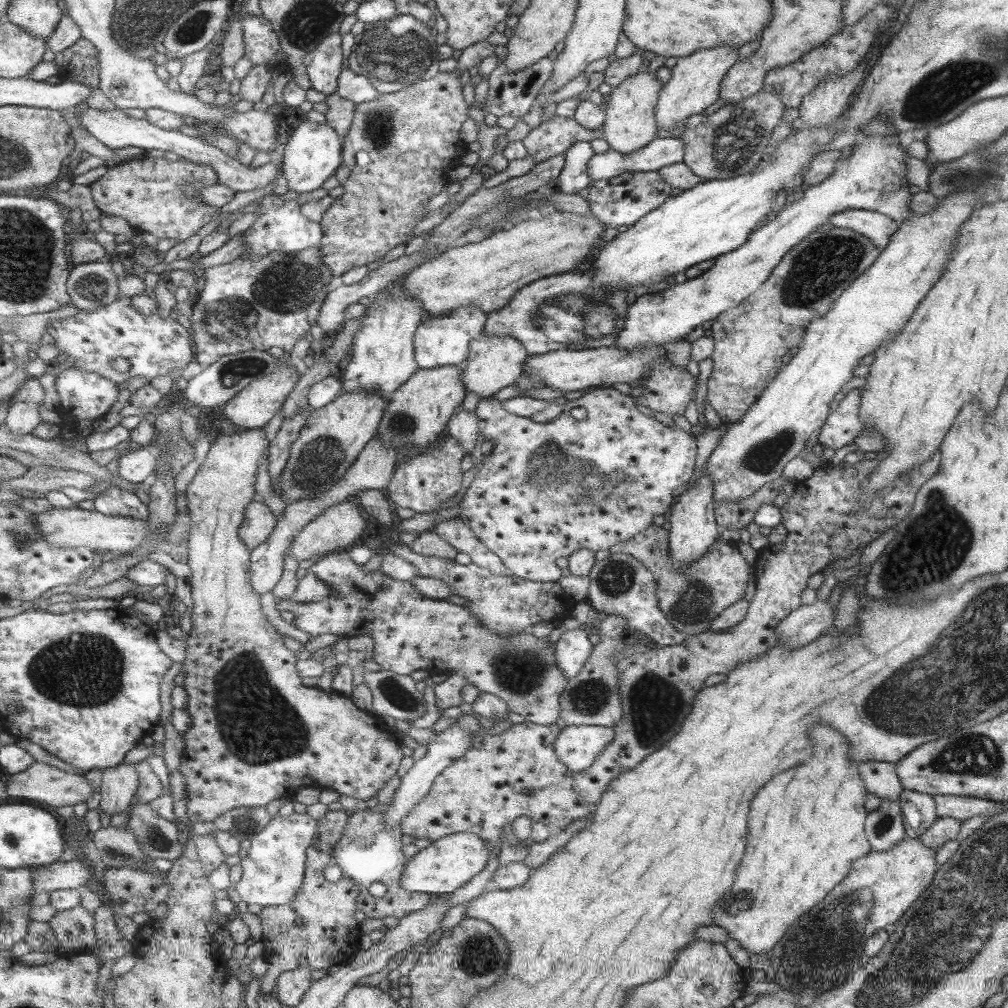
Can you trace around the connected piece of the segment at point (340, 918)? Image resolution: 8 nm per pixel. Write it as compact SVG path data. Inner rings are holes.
M316 840L313 845L309 847L308 850L308 861L306 864L306 879L304 882L304 885L301 887L301 890L297 893L297 896L287 904L281 905L281 906L270 906L270 907L264 907L261 912L259 913L259 917L261 920L262 925L262 936L259 940L259 948L260 953L263 955L263 958L266 960L266 962L269 964L269 972L267 973L267 976L265 978L260 980L261 984L261 990L265 994L271 994L276 992L277 990L277 984L279 981L279 978L284 973L295 971L297 968L301 968L304 964L309 965L309 968L311 968L311 971L319 971L319 970L327 970L330 966L335 966L337 964L338 966L344 966L349 965L353 960L356 958L356 954L360 952L360 946L359 939L362 937L361 933L361 925L357 920L355 920L355 912L358 910L358 901L360 900L360 892L361 887L358 882L355 882L352 878L343 876L340 880L337 882L329 882L327 878L325 878L325 866L330 865L331 863L334 863L334 846L330 845L329 843L323 842L321 840Z

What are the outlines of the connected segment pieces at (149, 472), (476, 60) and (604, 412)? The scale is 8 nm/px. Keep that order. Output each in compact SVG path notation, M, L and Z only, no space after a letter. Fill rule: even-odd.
M143 446L130 451L119 459L119 475L129 483L148 484L152 481L158 466L158 455L152 448Z
M487 40L479 42L477 45L465 49L461 59L457 60L457 70L450 73L439 73L437 77L431 78L429 81L422 81L421 83L406 87L405 90L395 92L382 92L375 100L364 102L357 105L354 121L344 140L344 161L339 169L336 170L336 177L344 188L344 193L335 199L331 208L325 213L322 220L322 227L324 230L324 237L321 241L320 249L324 253L324 263L328 265L329 270L332 270L333 276L340 281L344 274L347 274L351 269L358 266L365 266L371 262L381 262L393 248L397 248L399 244L406 244L411 240L412 234L416 226L424 220L424 208L429 204L429 200L437 194L441 194L441 190L445 189L446 184L449 183L445 180L444 174L450 168L454 167L466 153L468 148L465 142L461 140L461 130L463 130L463 122L469 120L469 104L465 102L465 94L463 94L463 82L461 82L461 70L469 70L475 65L479 65L483 58L495 55L495 46Z
M613 387L592 388L586 391L583 396L567 401L563 406L563 411L554 420L545 423L534 422L531 418L513 414L512 411L504 407L503 402L493 397L479 400L475 411L480 418L480 427L484 440L493 441L495 446L489 455L484 456L481 469L475 475L471 486L465 491L466 494L459 503L461 508L459 508L459 516L457 518L463 520L475 532L475 535L480 538L481 542L501 558L501 561L505 563L515 577L524 578L525 580L533 582L560 581L564 572L557 566L559 558L568 559L577 553L577 550L585 550L585 548L595 553L599 552L599 550L610 551L617 544L629 541L633 537L644 533L645 530L648 530L653 525L655 516L667 516L672 511L674 504L673 488L687 483L687 480L693 474L693 468L695 468L695 436L691 436L691 433L683 432L679 427L665 426L665 424L658 422L655 417L649 418L649 416L645 416L637 408L637 403L633 402L631 395L625 395ZM581 406L587 410L587 417L585 420L579 421L571 416L571 410ZM587 474L589 476L597 474L597 476L607 476L607 478L581 478L581 476L587 476ZM571 486L577 486L575 490L581 492L581 494L577 494L577 500L571 500Z

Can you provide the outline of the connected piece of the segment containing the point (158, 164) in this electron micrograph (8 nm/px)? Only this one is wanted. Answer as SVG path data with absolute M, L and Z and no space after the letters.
M145 157L109 167L90 187L101 211L122 217L131 227L151 233L159 239L173 238L181 242L195 236L205 224L225 215L216 211L217 207L204 202L200 194L189 197L183 187L195 183L197 186L219 188L219 180L218 172L211 166L195 164L184 157L177 161L169 161L165 157Z

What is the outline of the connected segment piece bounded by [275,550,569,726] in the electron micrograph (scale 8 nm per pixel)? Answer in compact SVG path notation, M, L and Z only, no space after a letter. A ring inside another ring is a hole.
M339 550L331 553L330 555L324 556L321 560L315 562L309 568L309 571L313 572L313 574L315 574L323 582L331 585L334 590L334 596L332 596L330 600L324 600L323 602L301 602L281 599L278 604L275 604L275 609L278 611L287 610L291 612L293 614L292 622L295 628L307 633L308 635L311 635L310 639L317 638L317 636L321 636L322 634L333 634L337 636L345 635L349 638L365 635L371 636L371 638L375 639L376 642L372 660L376 661L377 664L382 666L383 672L385 670L391 670L397 674L408 675L413 674L415 670L425 670L430 674L441 674L441 672L445 672L445 670L450 670L450 673L459 671L467 677L469 683L478 686L483 693L495 694L495 696L505 700L505 702L508 704L509 710L520 714L527 721L531 721L535 724L543 724L543 726L551 726L559 720L562 711L560 698L562 697L564 690L567 688L569 680L564 675L564 671L560 669L559 662L557 662L555 644L549 647L549 645L547 645L549 644L549 640L547 638L535 638L535 636L528 631L517 633L517 635L509 635L509 637L501 637L501 635L497 635L497 633L493 633L493 631L485 627L485 624L481 623L481 620L477 619L477 616L473 615L472 611L468 607L455 605L451 602L446 602L441 599L429 599L427 596L421 594L421 592L419 592L419 590L417 590L417 588L415 588L410 581L405 582L403 580L395 580L381 571L381 568L379 568L377 571L365 573L362 570L362 566L355 563L352 560L352 556L343 550Z

